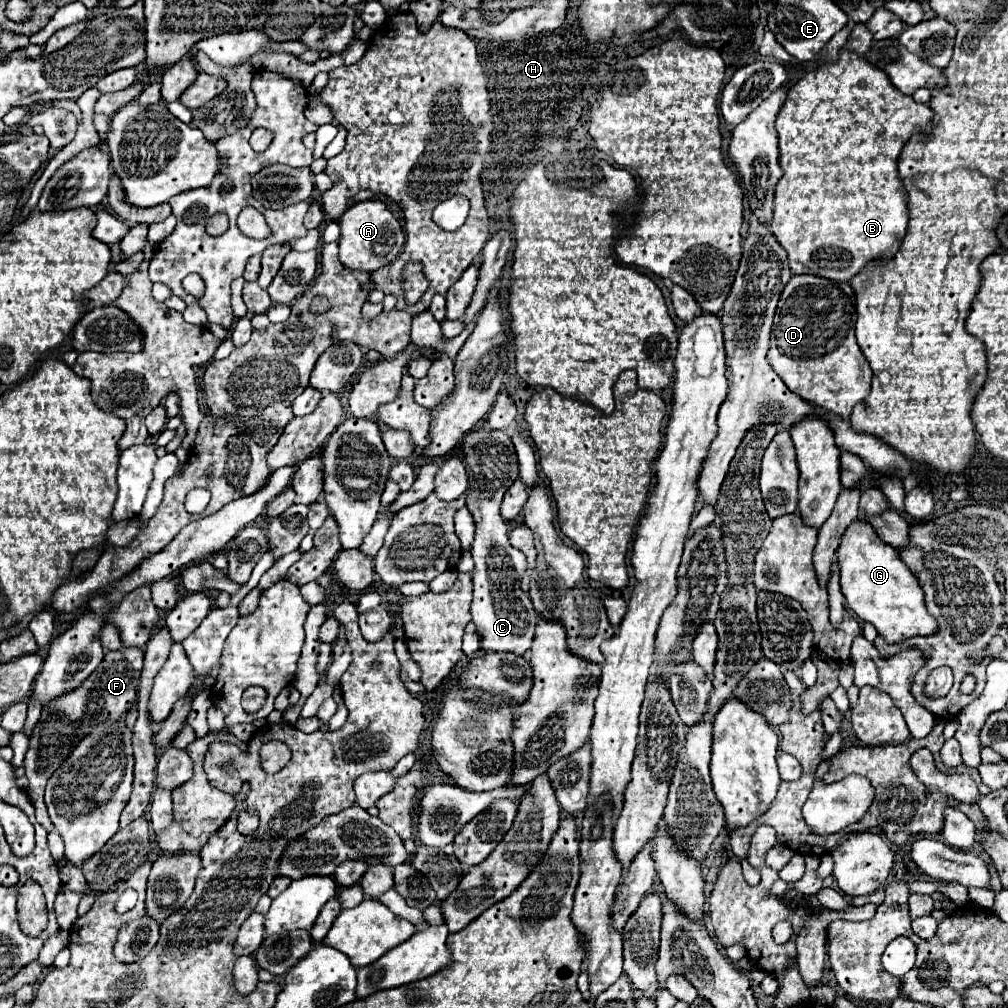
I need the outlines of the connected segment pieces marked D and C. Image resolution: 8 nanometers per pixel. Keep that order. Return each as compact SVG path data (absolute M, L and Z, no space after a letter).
M793 276L777 304L767 360L791 392L827 412L849 418L853 406L869 394L873 376L855 342L855 294L851 286L819 276Z
M475 428L471 430L461 444L463 462L473 476L473 492L467 496L467 508L475 520L475 540L471 546L471 556L475 562L473 572L473 602L471 616L481 636L481 648L487 652L513 652L523 656L533 642L537 612L527 596L519 588L521 574L527 570L525 554L509 544L507 524L499 514L499 506L507 488L517 480L517 456L511 438L503 430Z

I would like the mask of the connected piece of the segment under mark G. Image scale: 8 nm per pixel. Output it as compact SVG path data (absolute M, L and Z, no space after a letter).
M855 520L845 534L841 536L841 546L837 550L839 558L839 568L841 568L841 592L847 600L847 606L863 620L875 626L875 630L889 642L889 644L899 644L905 642L913 636L929 636L939 630L937 620L927 612L925 600L923 600L923 590L919 586L919 580L911 574L911 570L901 562L899 554L895 548L887 546L875 530L867 522Z

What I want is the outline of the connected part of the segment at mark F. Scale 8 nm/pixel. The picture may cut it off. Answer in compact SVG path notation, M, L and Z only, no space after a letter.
M121 648L117 652L107 652L103 662L97 666L97 670L85 682L81 682L77 690L71 690L69 694L61 694L61 698L55 698L53 702L49 702L49 706L43 706L41 718L33 728L33 734L29 736L29 750L25 754L25 776L29 778L27 794L35 806L37 822L45 830L53 828L53 824L49 822L47 806L43 802L45 782L69 756L75 742L79 742L85 734L89 734L91 726L107 720L117 722L127 714L129 706L137 700L141 668L143 668L141 648Z

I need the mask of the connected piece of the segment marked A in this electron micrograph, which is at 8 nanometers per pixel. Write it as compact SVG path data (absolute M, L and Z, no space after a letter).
M365 200L349 206L345 214L339 218L341 238L339 238L339 260L347 268L357 268L365 272L375 272L387 264L391 264L405 244L405 234L401 230L399 220L381 200Z

